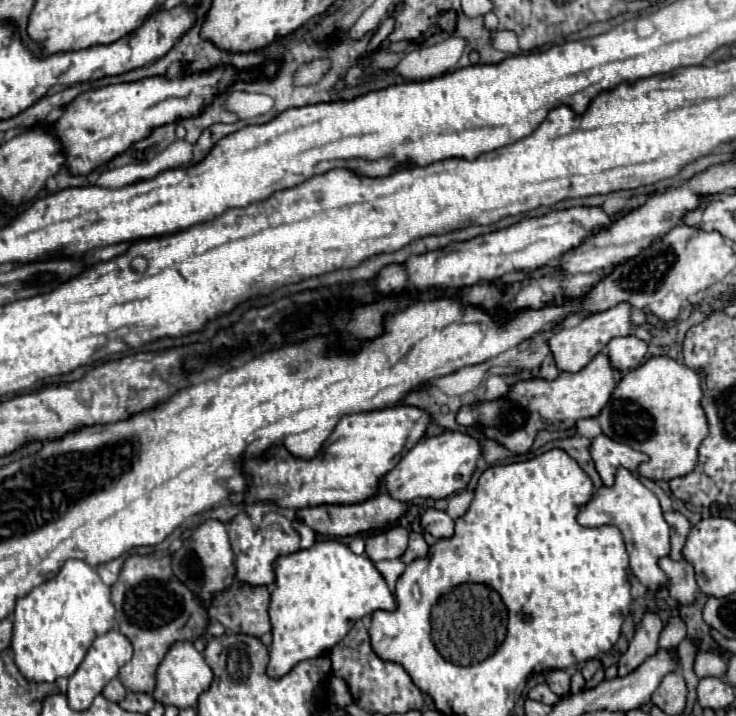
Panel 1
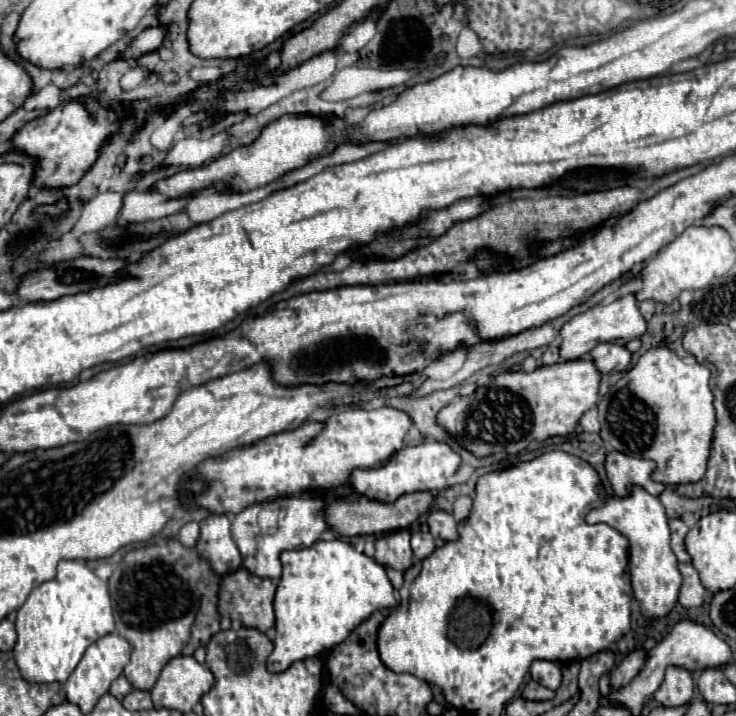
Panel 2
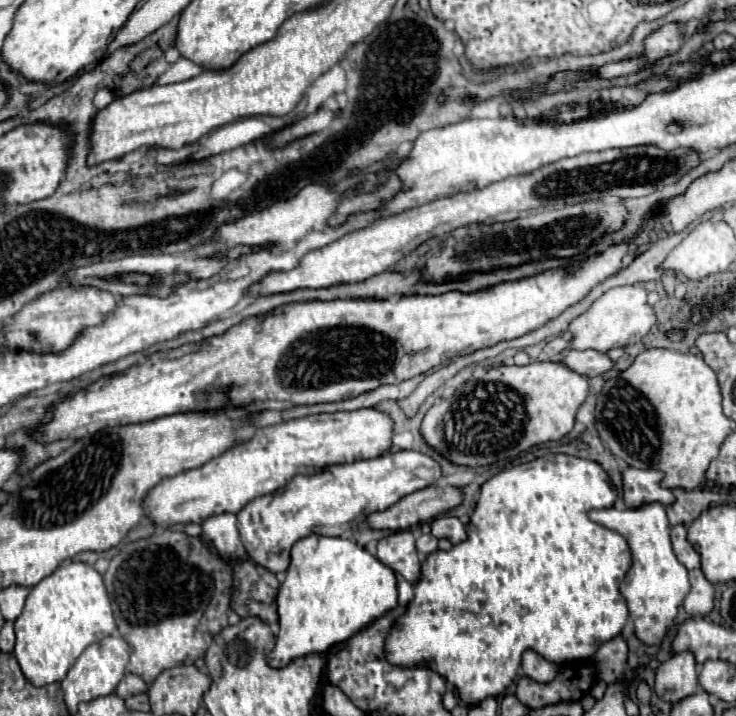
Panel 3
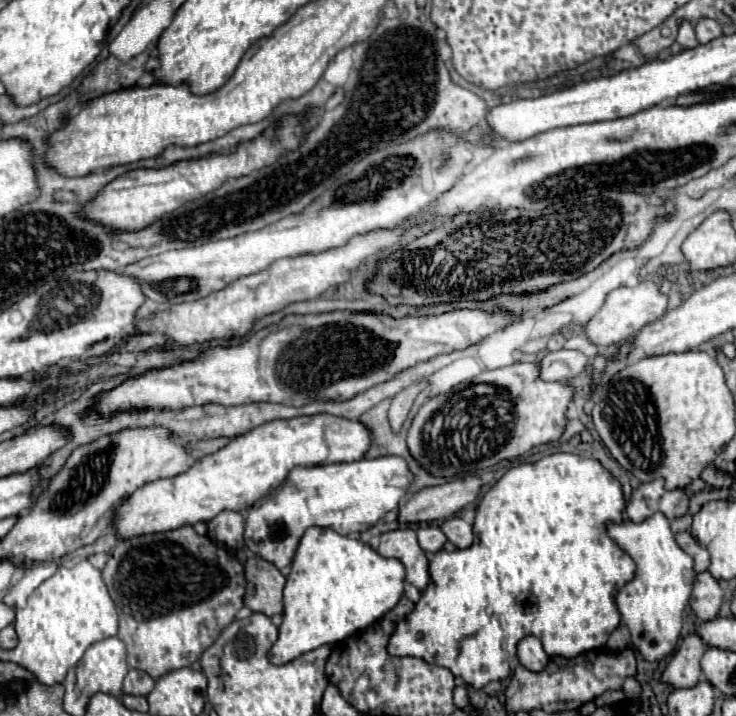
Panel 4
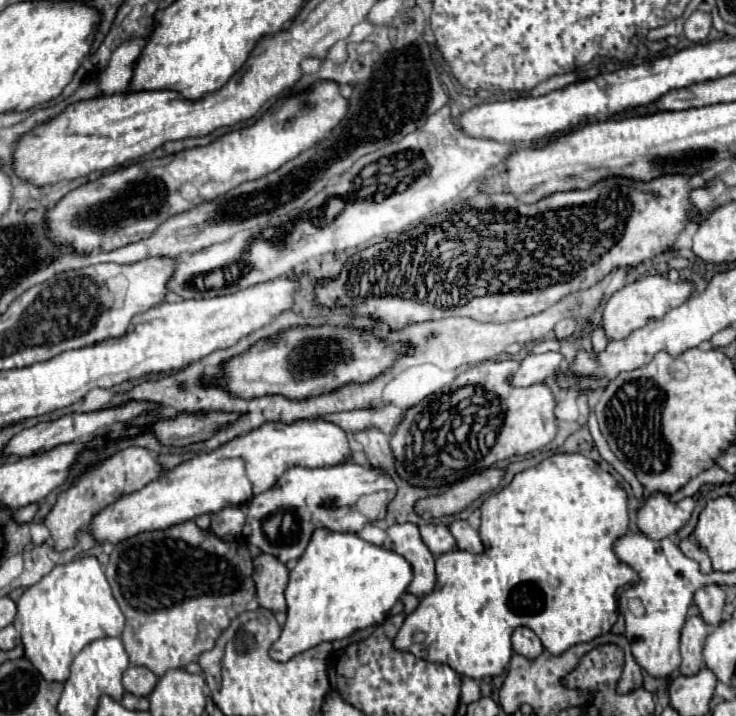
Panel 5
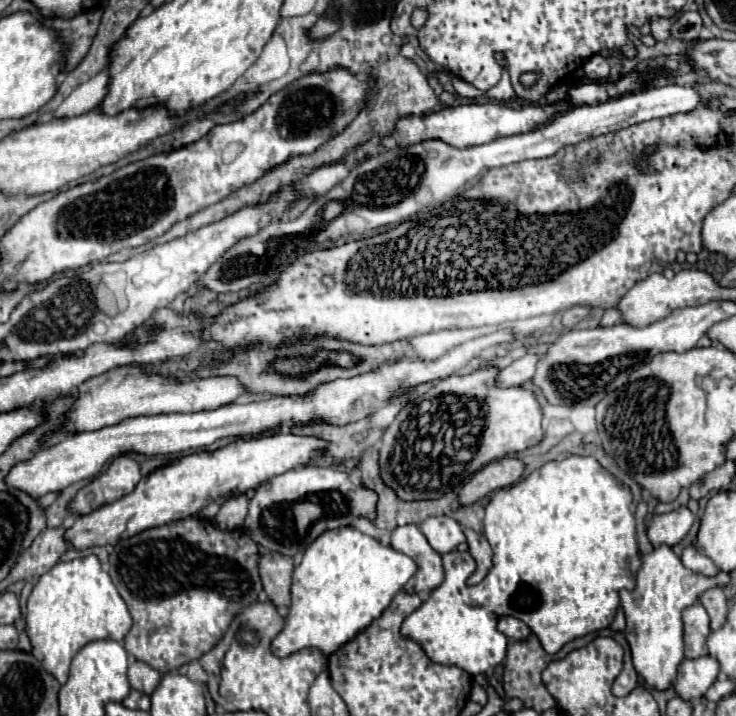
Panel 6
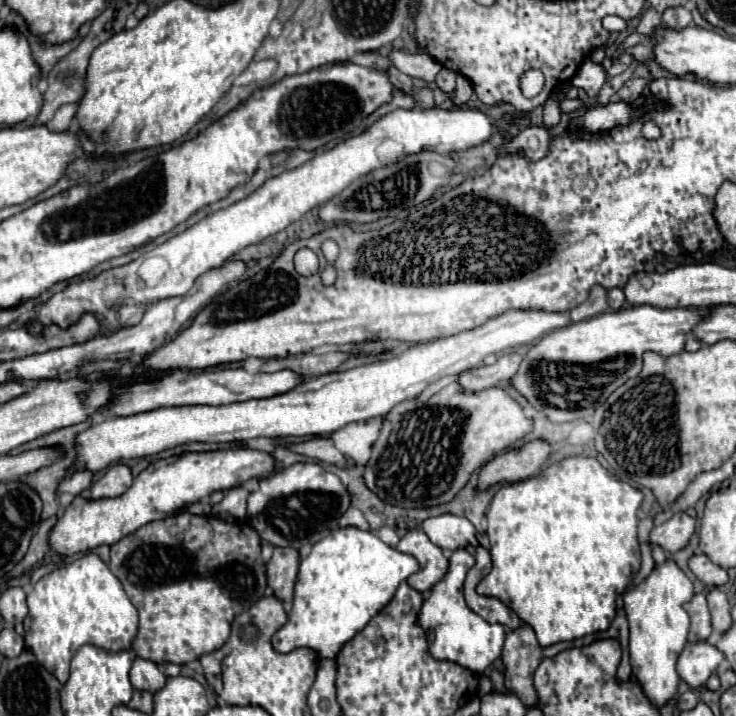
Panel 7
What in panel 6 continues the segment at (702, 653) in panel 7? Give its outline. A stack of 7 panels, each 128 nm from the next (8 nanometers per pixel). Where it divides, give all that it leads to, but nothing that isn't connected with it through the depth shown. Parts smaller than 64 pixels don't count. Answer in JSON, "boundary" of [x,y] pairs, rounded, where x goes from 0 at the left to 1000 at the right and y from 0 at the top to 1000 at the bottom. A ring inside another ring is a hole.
{"boundary":[[[951,916],[946,922],[929,922],[921,930],[921,944],[916,950],[918,972],[927,978],[951,978],[959,964],[973,953],[976,925],[967,916]]]}

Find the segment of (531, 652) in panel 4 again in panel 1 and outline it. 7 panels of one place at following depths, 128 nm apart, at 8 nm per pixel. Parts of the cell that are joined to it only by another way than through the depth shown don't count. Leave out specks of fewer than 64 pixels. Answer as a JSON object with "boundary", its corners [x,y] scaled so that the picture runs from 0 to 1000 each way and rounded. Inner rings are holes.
{"boundary":[[[750,936],[742,953],[750,961],[750,966],[755,966],[758,972],[774,972],[774,947],[777,944],[769,936]]]}

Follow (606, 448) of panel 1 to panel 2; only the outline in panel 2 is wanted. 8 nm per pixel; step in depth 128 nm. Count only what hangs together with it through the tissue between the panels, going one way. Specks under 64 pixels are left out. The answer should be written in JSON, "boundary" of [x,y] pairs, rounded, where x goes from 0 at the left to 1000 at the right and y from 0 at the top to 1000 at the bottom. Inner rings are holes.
{"boundary":[[[832,628],[823,637],[821,654],[823,654],[826,673],[837,693],[851,693],[853,679],[859,679],[859,676],[872,679],[878,687],[883,687],[889,693],[894,693],[902,684],[902,676],[894,676],[883,668],[886,656],[891,654],[891,648],[886,642],[870,642],[870,640],[859,640],[853,634]]]}

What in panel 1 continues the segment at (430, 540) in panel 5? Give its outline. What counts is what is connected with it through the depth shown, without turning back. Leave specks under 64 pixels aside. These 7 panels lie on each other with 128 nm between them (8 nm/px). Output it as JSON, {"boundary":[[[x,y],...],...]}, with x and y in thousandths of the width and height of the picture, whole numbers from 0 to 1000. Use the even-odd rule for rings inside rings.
{"boundary":[[[560,743],[560,746],[557,746],[554,765],[552,765],[552,771],[543,777],[543,782],[546,782],[549,788],[557,788],[560,782],[576,779],[576,777],[582,777],[582,760],[579,760],[579,754],[576,754],[573,746]]]}

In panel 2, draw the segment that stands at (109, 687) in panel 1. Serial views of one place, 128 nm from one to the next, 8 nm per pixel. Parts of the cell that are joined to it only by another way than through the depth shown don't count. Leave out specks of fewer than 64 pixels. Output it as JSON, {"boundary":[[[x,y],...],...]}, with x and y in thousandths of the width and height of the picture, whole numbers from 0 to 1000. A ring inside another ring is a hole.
{"boundary":[[[163,944],[163,947],[155,950],[152,958],[149,958],[149,969],[158,972],[160,978],[166,978],[177,964],[179,964],[179,958],[177,958],[177,953],[171,950],[171,944]]]}

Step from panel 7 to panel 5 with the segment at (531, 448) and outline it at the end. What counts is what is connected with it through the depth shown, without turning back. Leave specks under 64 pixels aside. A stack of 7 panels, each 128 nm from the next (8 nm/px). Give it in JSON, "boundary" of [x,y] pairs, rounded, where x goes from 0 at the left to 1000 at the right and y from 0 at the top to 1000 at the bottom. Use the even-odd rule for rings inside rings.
{"boundary":[[[671,654],[655,656],[652,662],[644,662],[644,665],[633,668],[633,670],[625,670],[625,673],[614,676],[601,690],[571,696],[563,704],[563,715],[571,718],[571,721],[576,721],[582,715],[587,723],[622,718],[630,709],[636,709],[644,698],[649,698],[655,690],[668,687],[679,676],[682,665],[685,662],[679,656],[671,656]]]}

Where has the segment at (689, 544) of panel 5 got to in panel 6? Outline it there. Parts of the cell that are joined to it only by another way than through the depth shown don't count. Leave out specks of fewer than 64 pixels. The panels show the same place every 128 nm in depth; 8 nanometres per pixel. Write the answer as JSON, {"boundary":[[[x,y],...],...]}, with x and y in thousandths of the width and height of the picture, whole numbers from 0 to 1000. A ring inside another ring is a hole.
{"boundary":[[[943,763],[929,765],[929,771],[927,771],[927,785],[929,785],[932,793],[938,793],[938,796],[943,796],[943,799],[948,799],[948,802],[957,802],[957,804],[970,804],[970,802],[976,799],[976,793],[970,791],[970,785],[967,785],[962,777],[951,774]]]}

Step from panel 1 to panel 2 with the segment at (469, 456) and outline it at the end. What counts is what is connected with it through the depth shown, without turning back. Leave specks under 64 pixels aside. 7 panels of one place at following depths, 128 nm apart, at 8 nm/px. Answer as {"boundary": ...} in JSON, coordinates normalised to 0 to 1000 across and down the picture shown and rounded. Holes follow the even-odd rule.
{"boundary":[[[579,615],[565,623],[549,623],[538,631],[530,645],[519,654],[505,656],[484,656],[476,668],[476,679],[481,687],[489,687],[500,696],[516,701],[535,701],[546,690],[557,687],[598,687],[609,682],[609,668],[614,668],[625,654],[625,634],[606,617]]]}

